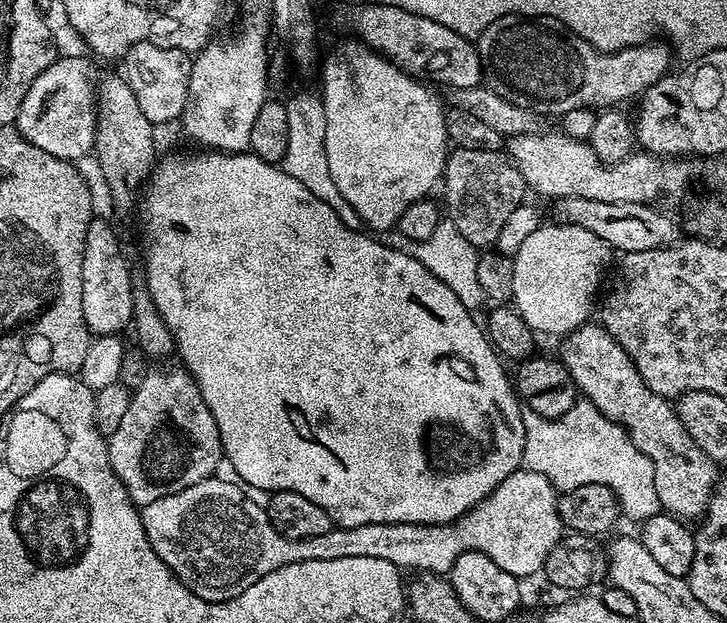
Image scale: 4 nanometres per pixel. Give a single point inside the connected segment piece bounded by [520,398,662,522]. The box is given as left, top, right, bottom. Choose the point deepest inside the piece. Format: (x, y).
(582, 446)

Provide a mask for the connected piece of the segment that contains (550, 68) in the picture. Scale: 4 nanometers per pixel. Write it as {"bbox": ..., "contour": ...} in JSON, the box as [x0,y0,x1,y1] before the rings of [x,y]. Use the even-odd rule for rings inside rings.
{"bbox":[474,16,674,118],"contour":[[[503,16],[490,22],[490,26],[486,26],[475,37],[474,43],[481,61],[486,62],[482,68],[482,76],[487,88],[494,90],[498,98],[506,98],[506,102],[522,106],[527,112],[534,112],[540,118],[559,118],[566,114],[566,110],[579,108],[607,110],[613,106],[624,106],[627,100],[635,101],[640,93],[654,86],[654,82],[667,76],[670,71],[668,63],[674,60],[669,45],[664,42],[645,42],[617,52],[599,52],[581,36],[575,36],[562,22],[548,16]]]}

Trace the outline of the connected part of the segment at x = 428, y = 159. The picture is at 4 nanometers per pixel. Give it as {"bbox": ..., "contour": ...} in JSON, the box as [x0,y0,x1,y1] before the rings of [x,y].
{"bbox":[318,38,450,234],"contour":[[[348,38],[329,56],[327,53],[319,72],[318,92],[326,110],[324,145],[330,178],[334,178],[334,186],[338,186],[342,198],[354,206],[361,225],[367,226],[373,233],[384,234],[380,232],[399,225],[406,206],[425,199],[431,193],[428,191],[441,183],[450,151],[445,105],[442,100],[440,105],[439,98],[425,81],[407,76],[398,66],[355,38]]]}

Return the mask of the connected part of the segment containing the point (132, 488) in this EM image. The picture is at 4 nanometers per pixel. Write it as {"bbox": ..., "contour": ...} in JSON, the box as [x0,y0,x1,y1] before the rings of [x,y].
{"bbox":[107,367,222,506],"contour":[[[175,367],[165,372],[148,371],[142,386],[131,393],[118,430],[107,437],[110,467],[137,506],[158,502],[166,494],[178,494],[194,482],[207,480],[222,458],[214,416],[187,368]]]}

